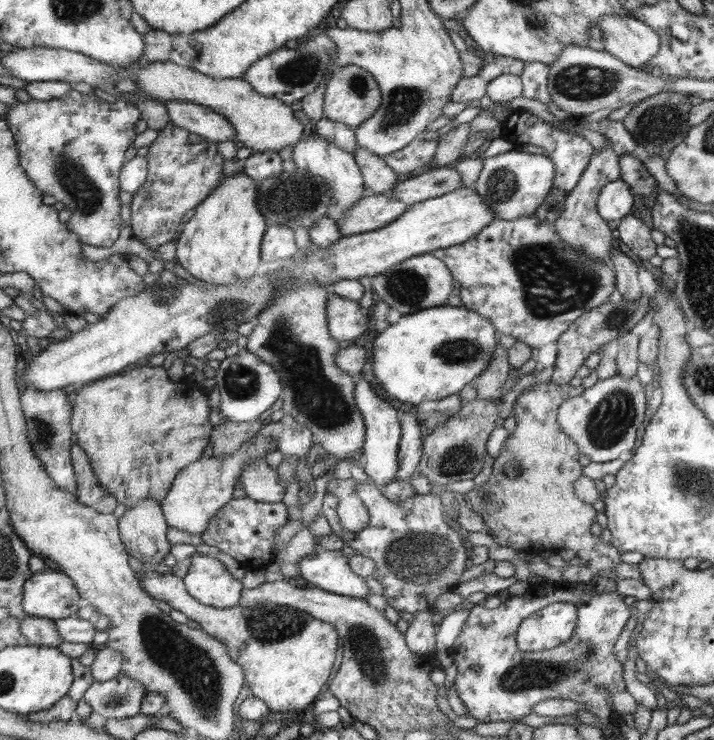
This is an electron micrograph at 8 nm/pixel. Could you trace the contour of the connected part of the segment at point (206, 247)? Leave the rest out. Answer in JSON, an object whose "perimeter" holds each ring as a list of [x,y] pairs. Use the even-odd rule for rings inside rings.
{"perimeter":[[[244,172],[225,180],[198,204],[197,211],[183,224],[176,244],[176,259],[194,278],[212,285],[250,279],[261,261],[261,243],[268,220],[258,207],[259,184]]]}

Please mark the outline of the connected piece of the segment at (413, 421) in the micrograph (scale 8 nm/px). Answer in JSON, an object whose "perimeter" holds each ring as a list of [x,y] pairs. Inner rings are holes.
{"perimeter":[[[417,408],[399,410],[401,438],[398,448],[398,474],[396,481],[410,480],[422,458],[422,428],[418,421]]]}

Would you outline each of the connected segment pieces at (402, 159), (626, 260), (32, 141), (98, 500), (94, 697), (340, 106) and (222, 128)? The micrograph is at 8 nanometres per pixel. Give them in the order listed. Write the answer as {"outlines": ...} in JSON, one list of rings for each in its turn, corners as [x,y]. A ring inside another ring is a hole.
{"outlines":[[[[414,140],[409,147],[402,148],[402,151],[385,157],[385,162],[394,169],[399,177],[405,177],[413,170],[429,168],[433,160],[437,144],[441,140]]],[[[619,248],[619,252],[611,255],[614,264],[614,276],[617,277],[616,288],[624,300],[638,300],[642,296],[642,287],[638,281],[638,266],[626,253]]],[[[72,90],[70,94],[54,100],[30,99],[27,102],[18,100],[13,105],[8,105],[4,120],[8,122],[13,136],[16,137],[17,150],[20,153],[21,168],[28,174],[29,180],[32,181],[41,192],[53,196],[56,201],[64,204],[64,206],[72,212],[72,215],[68,221],[66,221],[66,226],[68,226],[72,232],[76,232],[81,238],[81,242],[84,244],[102,246],[102,248],[114,248],[114,244],[118,244],[118,240],[122,240],[122,212],[126,212],[126,208],[122,208],[121,170],[126,164],[126,151],[132,146],[136,139],[135,125],[136,122],[141,120],[141,110],[138,109],[136,105],[128,103],[126,100],[106,98],[98,91],[84,94]]],[[[81,445],[73,446],[73,466],[77,473],[77,500],[90,508],[97,509],[98,512],[112,514],[118,506],[118,501],[102,487],[90,464],[89,454]]],[[[120,672],[108,682],[94,681],[83,697],[94,713],[107,719],[123,719],[140,713],[142,699],[146,694],[144,684]]],[[[346,65],[333,71],[327,80],[324,92],[324,115],[333,122],[348,126],[351,130],[361,127],[369,120],[382,104],[382,90],[374,76],[364,68],[356,65]]],[[[186,100],[158,101],[166,106],[168,118],[173,126],[198,134],[206,141],[216,144],[232,141],[236,130],[224,116],[213,109]]]]}

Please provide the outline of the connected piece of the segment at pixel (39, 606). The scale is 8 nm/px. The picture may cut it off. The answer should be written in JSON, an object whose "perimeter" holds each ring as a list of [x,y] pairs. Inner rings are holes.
{"perimeter":[[[44,568],[25,583],[23,609],[28,616],[56,621],[80,615],[83,607],[72,577],[60,569]]]}

